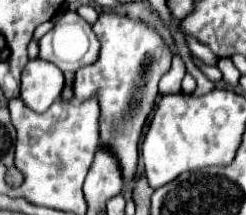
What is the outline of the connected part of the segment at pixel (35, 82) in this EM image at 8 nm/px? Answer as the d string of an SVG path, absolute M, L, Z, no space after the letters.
M30 60L22 72L22 94L24 104L34 112L44 112L52 106L64 88L64 76L58 66L46 60Z

